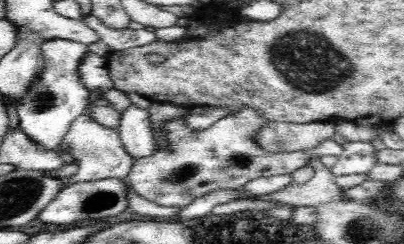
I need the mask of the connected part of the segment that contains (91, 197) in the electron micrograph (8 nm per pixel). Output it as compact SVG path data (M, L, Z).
M99 179L94 181L77 181L64 187L56 194L56 197L42 209L35 219L40 219L42 223L48 223L55 228L70 227L85 222L106 221L110 217L116 217L120 213L129 210L127 195L132 190L129 183L124 179Z

